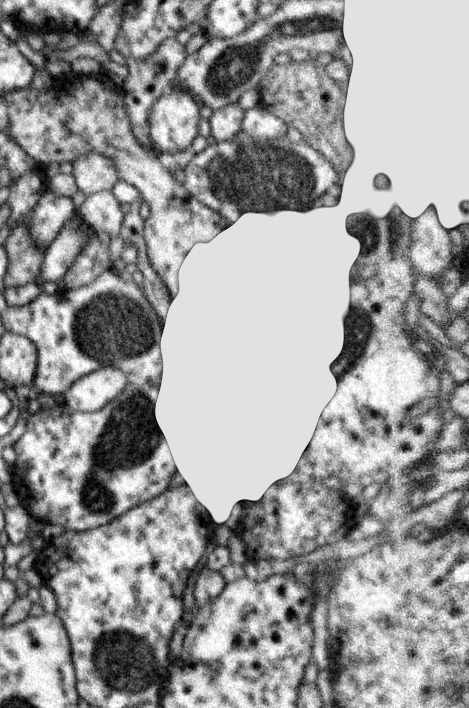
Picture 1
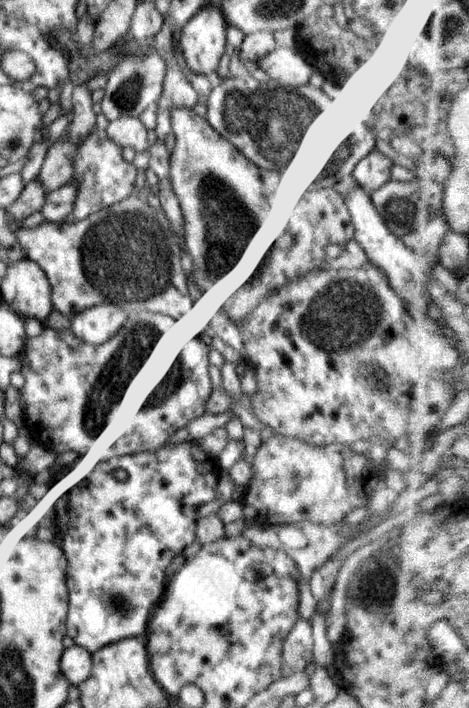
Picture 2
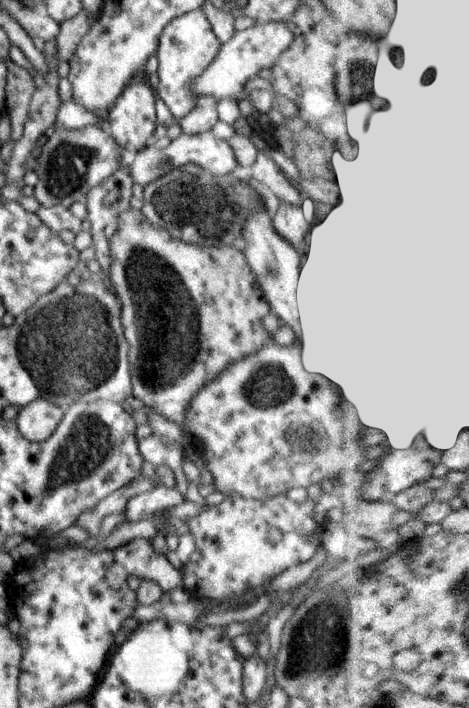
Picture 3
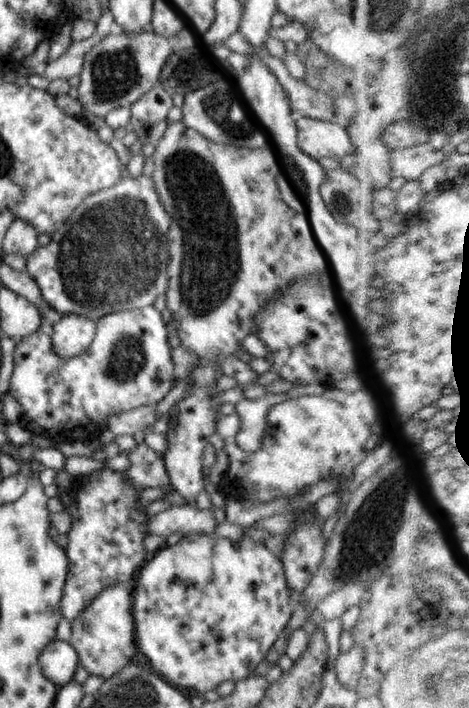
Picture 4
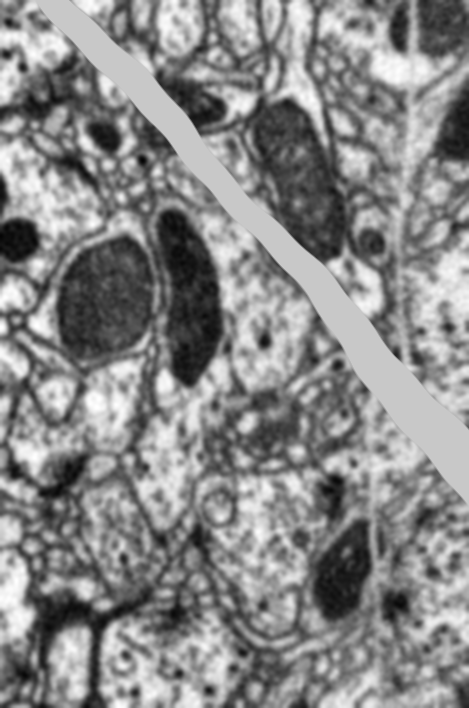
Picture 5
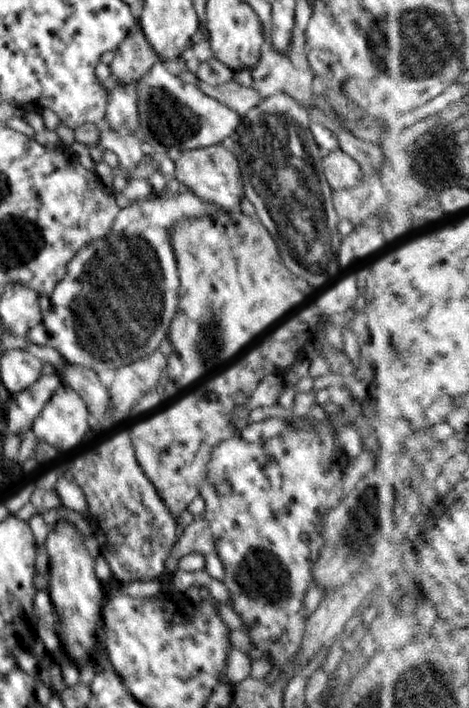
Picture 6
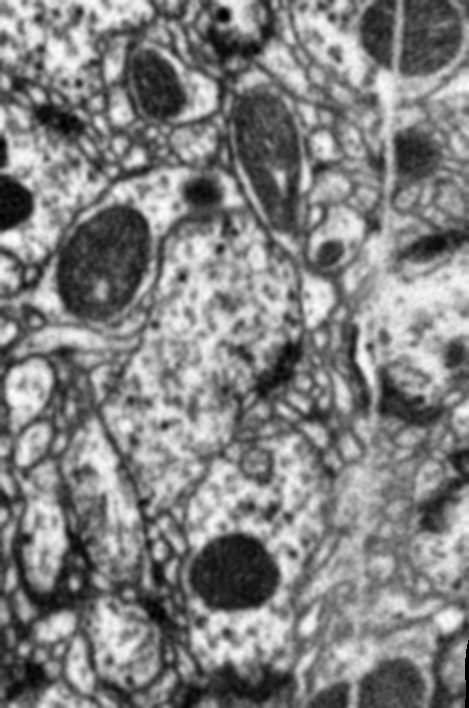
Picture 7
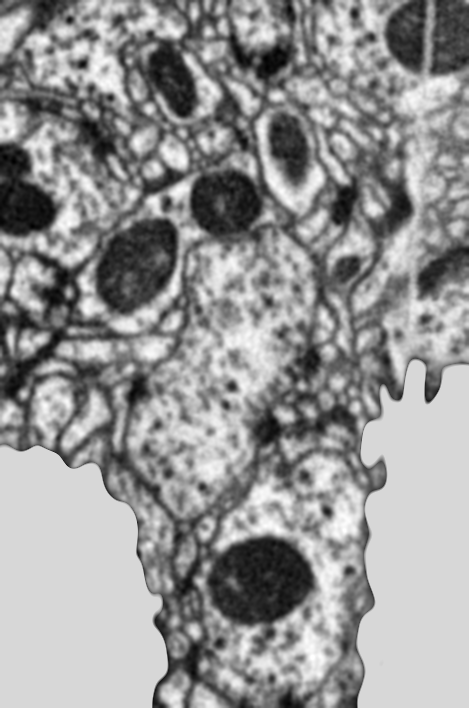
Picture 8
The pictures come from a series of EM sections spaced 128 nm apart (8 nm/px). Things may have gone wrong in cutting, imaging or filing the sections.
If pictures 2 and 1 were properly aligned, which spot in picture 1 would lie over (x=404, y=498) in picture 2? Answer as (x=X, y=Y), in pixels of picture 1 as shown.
(x=389, y=521)

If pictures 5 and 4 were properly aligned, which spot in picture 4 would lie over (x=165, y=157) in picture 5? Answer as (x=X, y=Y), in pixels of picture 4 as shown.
(x=176, y=97)

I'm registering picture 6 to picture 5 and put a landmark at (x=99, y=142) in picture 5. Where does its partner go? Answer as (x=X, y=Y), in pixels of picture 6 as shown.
(x=111, y=141)

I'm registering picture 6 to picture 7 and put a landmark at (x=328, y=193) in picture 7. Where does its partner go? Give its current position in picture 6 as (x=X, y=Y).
(x=340, y=210)

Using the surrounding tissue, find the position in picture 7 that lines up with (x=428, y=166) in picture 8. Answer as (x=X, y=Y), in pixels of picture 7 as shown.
(x=398, y=156)

